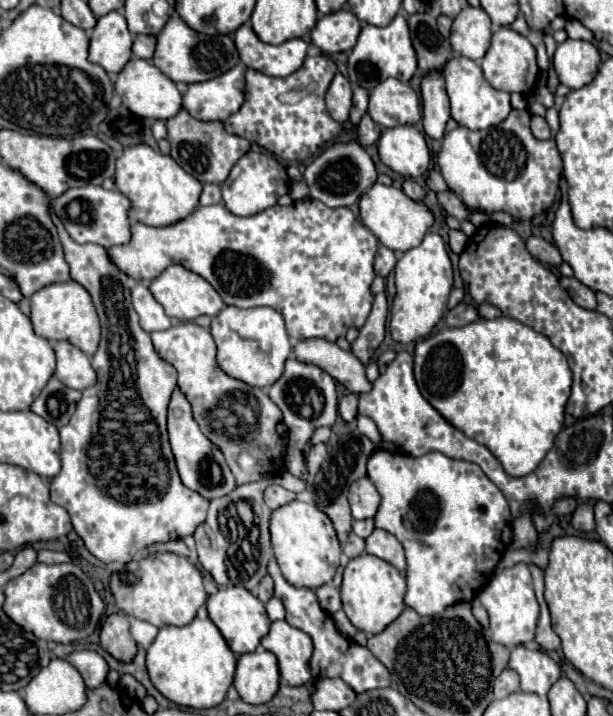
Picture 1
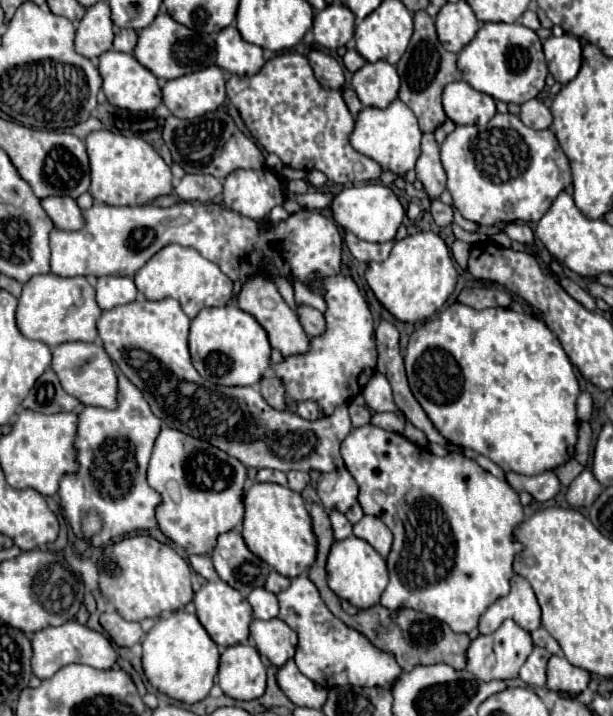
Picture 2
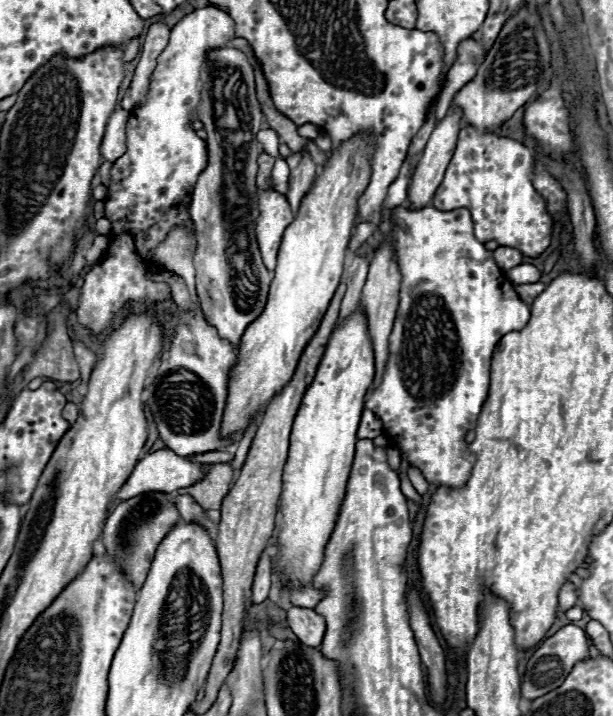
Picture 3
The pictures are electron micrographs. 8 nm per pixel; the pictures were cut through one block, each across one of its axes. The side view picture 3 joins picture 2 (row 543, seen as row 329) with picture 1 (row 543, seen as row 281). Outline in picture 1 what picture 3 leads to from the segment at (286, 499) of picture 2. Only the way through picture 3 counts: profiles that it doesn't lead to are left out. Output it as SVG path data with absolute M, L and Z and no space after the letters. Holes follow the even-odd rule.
M294 500L272 512L270 534L272 534L274 556L278 560L282 576L292 586L304 586L316 590L332 582L336 568L340 566L342 548L336 530L332 526L332 520L322 510L318 510L314 504Z

